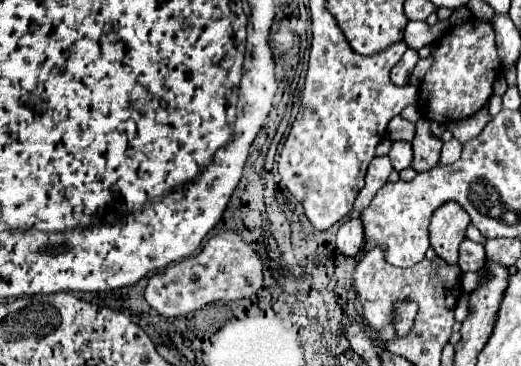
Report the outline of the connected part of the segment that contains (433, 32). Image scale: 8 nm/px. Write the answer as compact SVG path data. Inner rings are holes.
M439 20L435 26L429 26L427 22L409 22L403 32L403 42L409 44L409 48L419 50L419 48L439 40L443 36L443 32L447 30L447 26L449 26L449 22L443 22L443 20Z

